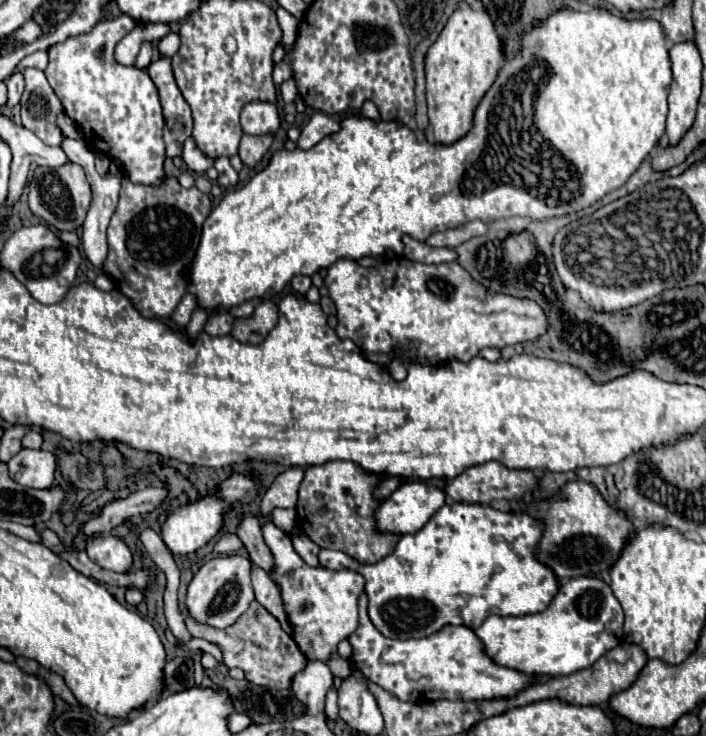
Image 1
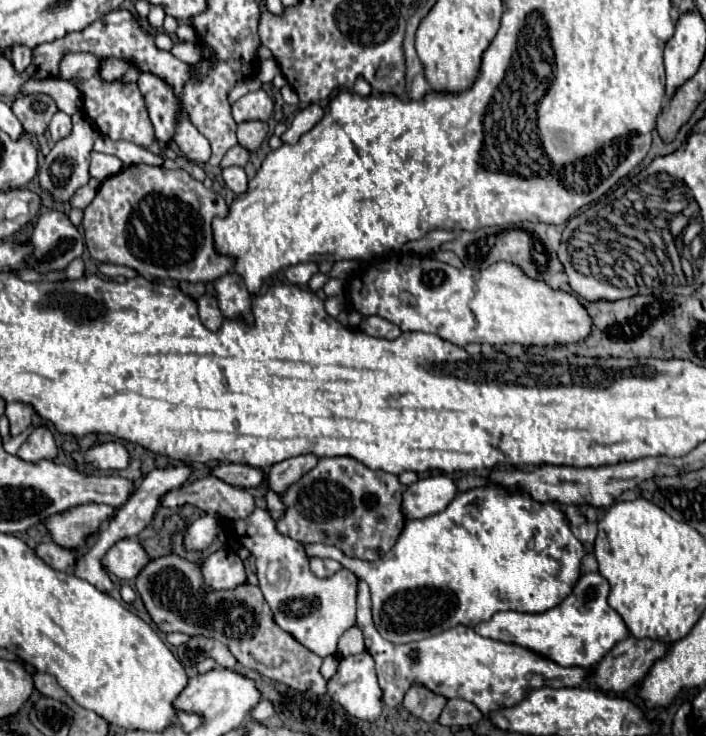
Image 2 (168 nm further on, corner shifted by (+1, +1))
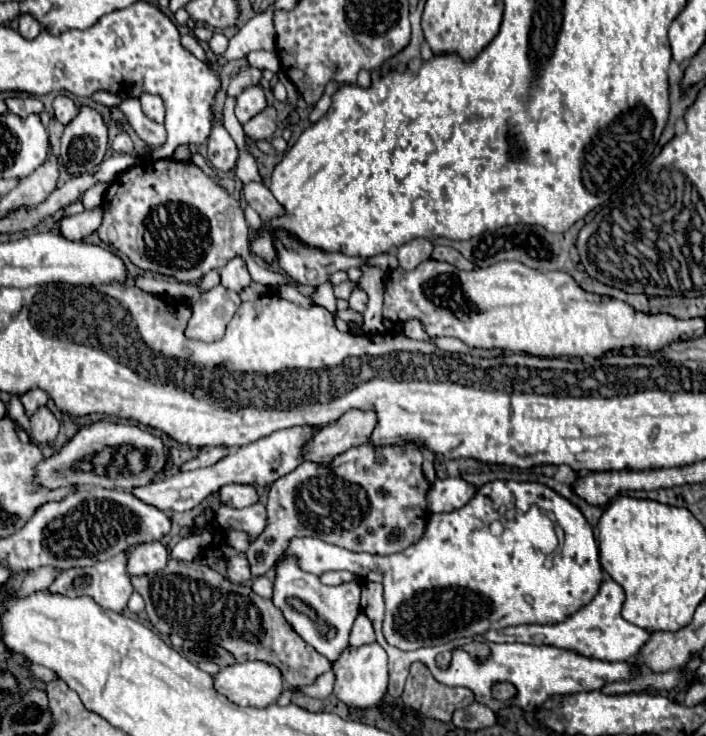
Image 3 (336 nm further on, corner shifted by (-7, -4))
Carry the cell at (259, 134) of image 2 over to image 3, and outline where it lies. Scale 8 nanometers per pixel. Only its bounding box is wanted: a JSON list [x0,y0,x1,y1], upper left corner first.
[243,106,277,140]

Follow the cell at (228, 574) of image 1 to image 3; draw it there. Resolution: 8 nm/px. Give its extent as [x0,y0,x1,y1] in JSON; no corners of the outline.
[227,554,251,582]

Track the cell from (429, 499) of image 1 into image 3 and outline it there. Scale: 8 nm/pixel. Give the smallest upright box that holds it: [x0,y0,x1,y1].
[427,478,475,514]

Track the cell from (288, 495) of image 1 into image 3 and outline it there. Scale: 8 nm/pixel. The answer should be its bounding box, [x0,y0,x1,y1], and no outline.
[301,412,375,464]

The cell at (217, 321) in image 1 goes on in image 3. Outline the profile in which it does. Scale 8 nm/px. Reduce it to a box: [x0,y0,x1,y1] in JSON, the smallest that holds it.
[187,284,239,342]

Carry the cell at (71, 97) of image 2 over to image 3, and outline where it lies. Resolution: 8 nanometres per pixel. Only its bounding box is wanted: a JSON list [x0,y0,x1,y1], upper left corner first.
[91,90,121,106]

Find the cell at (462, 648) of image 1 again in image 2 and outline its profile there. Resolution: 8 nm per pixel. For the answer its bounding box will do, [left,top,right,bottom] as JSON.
[357,581,589,715]

